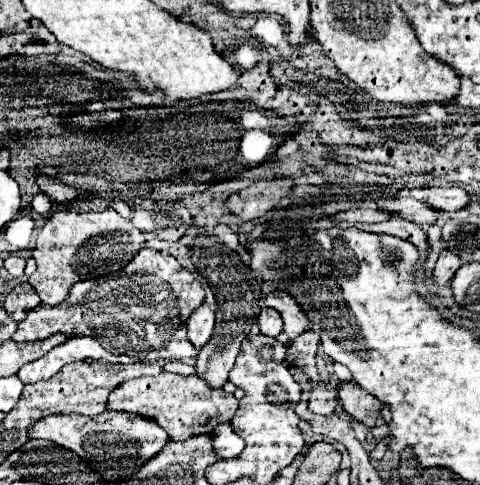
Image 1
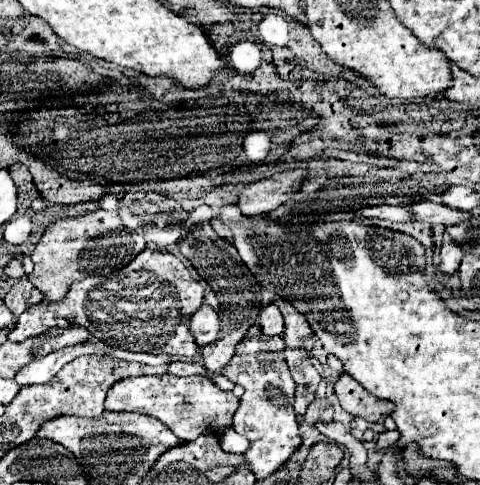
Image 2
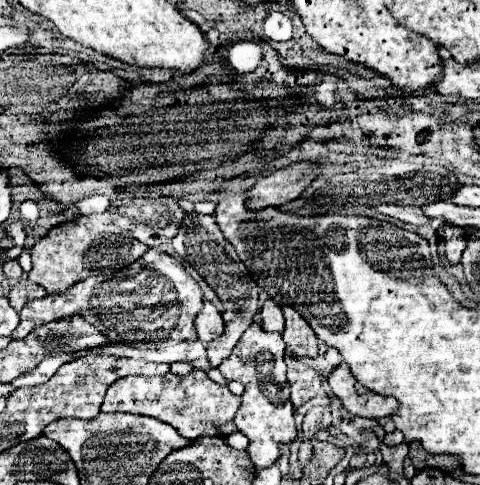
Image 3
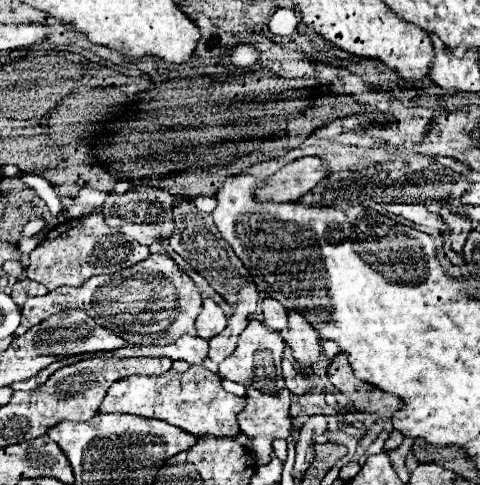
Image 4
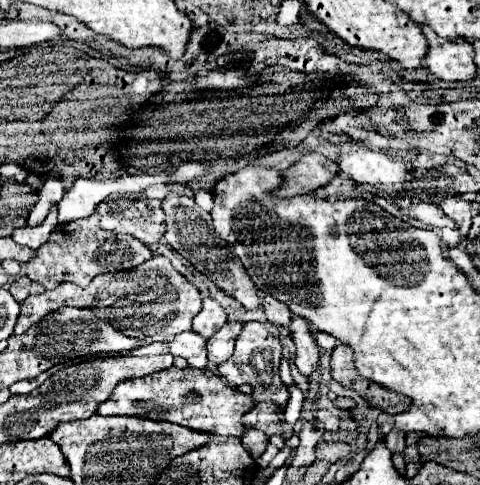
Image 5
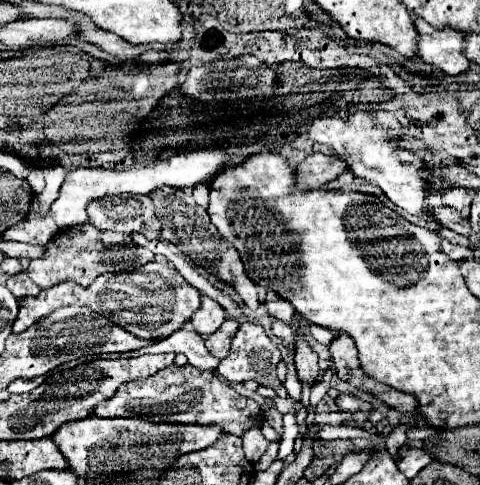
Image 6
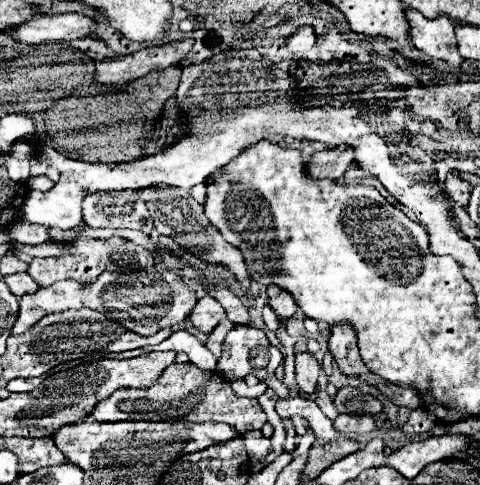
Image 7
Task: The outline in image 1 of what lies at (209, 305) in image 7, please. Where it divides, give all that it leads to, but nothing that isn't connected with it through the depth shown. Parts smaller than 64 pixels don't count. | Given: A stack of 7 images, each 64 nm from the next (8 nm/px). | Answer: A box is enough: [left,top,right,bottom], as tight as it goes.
[186,304,214,350]

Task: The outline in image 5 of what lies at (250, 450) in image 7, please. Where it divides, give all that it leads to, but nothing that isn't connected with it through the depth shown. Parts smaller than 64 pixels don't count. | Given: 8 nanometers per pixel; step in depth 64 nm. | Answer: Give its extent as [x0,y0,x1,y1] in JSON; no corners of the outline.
[242,432,268,460]

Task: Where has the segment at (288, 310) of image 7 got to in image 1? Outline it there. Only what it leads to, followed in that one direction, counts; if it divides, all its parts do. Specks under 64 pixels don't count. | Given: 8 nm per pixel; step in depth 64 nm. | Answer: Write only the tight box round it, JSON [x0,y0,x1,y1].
[258,308,282,338]

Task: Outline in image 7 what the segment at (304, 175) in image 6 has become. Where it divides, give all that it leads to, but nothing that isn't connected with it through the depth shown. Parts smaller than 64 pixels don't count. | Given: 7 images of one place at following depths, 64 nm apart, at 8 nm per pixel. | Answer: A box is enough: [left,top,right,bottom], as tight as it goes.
[306,148,352,180]

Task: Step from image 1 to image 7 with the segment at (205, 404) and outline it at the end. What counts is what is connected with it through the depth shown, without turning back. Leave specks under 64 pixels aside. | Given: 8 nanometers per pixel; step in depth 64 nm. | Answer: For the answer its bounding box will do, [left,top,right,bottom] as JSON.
[92,364,266,434]

